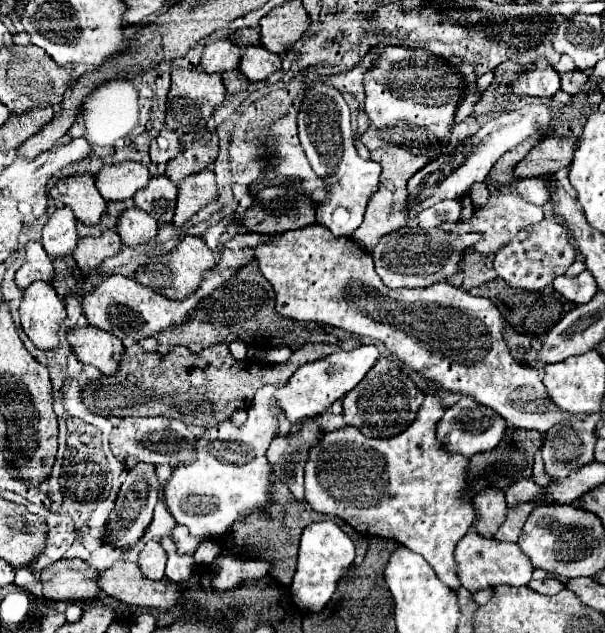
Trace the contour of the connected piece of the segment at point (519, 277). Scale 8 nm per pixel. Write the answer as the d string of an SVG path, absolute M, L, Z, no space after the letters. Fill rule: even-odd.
M544 219L536 225L524 227L504 249L500 249L500 253L496 253L494 257L494 269L512 287L538 291L550 285L554 277L562 275L568 269L568 265L574 261L574 255L576 249L564 225L556 219Z

